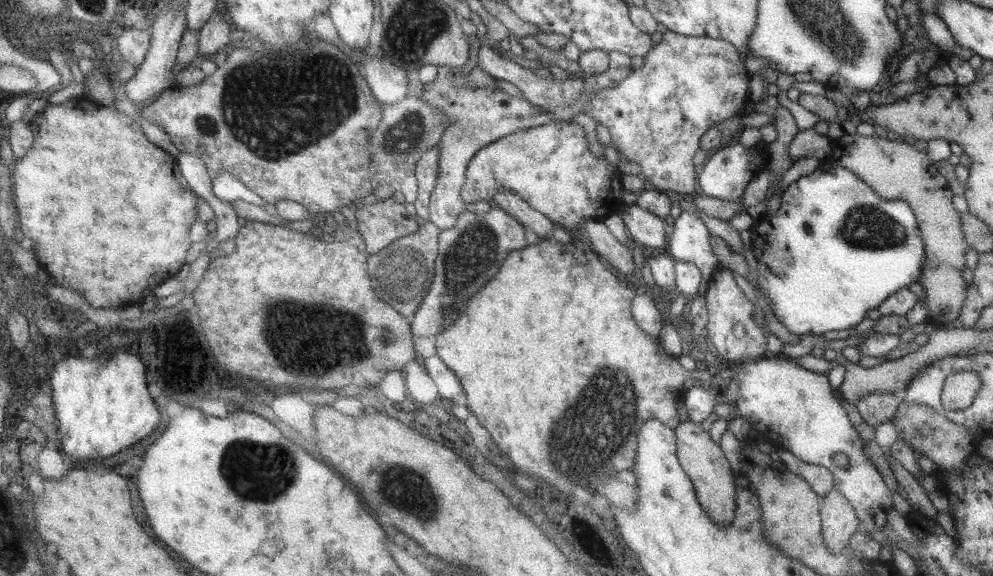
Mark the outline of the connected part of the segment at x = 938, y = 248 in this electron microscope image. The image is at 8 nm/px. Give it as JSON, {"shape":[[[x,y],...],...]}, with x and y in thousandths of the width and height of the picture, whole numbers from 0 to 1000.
{"shape":[[[850,231],[843,241],[836,241],[836,250],[835,273],[840,285],[859,299],[875,325],[879,323],[879,335],[883,342],[887,340],[889,347],[911,347],[911,352],[915,354],[924,384],[932,441],[923,486],[931,500],[924,523],[931,528],[934,540],[932,561],[950,564],[964,557],[966,536],[973,516],[974,495],[968,474],[972,465],[971,438],[976,432],[976,425],[968,403],[967,373],[958,352],[960,337],[954,330],[950,344],[954,313],[944,299],[941,281],[935,278],[934,264],[925,264],[919,257],[917,245],[897,245],[881,233],[873,238],[863,231]]]}

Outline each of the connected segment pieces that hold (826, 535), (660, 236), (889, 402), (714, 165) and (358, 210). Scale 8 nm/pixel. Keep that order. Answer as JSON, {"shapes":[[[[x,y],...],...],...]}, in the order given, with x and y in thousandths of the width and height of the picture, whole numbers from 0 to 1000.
{"shapes":[[[[841,847],[828,863],[827,934],[835,958],[844,962],[854,948],[855,931],[864,920],[861,884]]],[[[627,354],[621,370],[632,399],[632,410],[642,427],[664,431],[670,424],[670,410],[672,411],[672,408],[670,408],[668,378],[664,378],[641,356]]],[[[884,681],[883,684],[868,688],[860,703],[869,734],[881,743],[881,740],[899,729],[906,693],[905,688],[896,681]]],[[[741,248],[720,262],[710,285],[707,283],[706,297],[702,306],[702,319],[706,326],[707,339],[732,351],[745,347],[755,313],[773,292],[774,273],[770,266],[770,252],[767,248],[748,257],[747,252]]],[[[394,342],[356,361],[356,375],[355,392],[366,411],[371,443],[384,436],[399,413],[416,405],[422,391],[419,377]]]]}

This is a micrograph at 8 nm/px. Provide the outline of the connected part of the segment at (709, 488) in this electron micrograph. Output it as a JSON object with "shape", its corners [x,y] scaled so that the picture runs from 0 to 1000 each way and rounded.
{"shape":[[[694,727],[686,731],[679,743],[681,760],[681,793],[686,813],[695,830],[706,885],[724,915],[730,917],[737,908],[740,889],[739,826],[732,797],[724,773],[716,766],[713,748],[709,748],[705,734]]]}

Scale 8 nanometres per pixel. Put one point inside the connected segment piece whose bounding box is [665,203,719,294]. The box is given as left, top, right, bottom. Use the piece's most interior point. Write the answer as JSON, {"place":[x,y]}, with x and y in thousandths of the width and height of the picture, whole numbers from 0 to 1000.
{"place":[693,418]}

